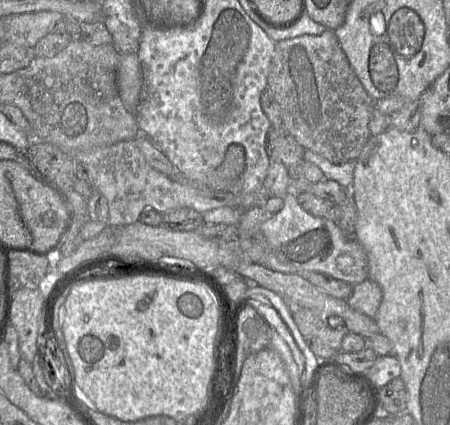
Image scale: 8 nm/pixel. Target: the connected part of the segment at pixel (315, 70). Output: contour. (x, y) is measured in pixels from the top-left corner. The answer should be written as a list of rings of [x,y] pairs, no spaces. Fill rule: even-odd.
[[[327,29],[319,35],[301,35],[275,43],[267,85],[278,104],[282,126],[305,150],[310,150],[333,164],[357,160],[371,137],[368,124],[374,101],[352,70],[334,30]]]

